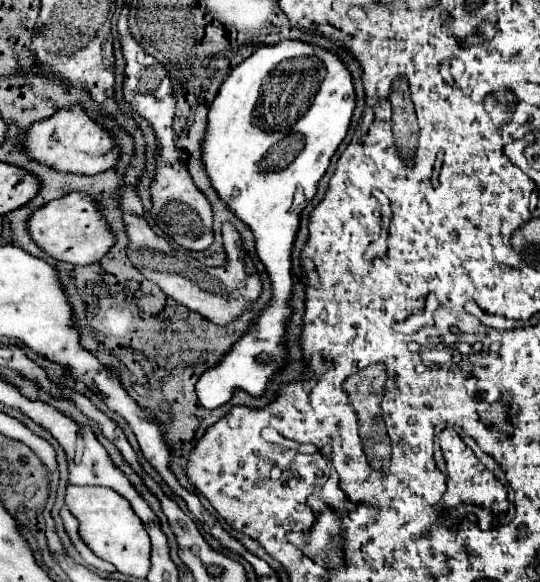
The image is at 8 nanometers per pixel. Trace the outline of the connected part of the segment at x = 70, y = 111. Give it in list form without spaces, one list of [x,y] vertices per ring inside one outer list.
[[[80,104],[60,108],[52,118],[40,120],[32,128],[28,128],[24,136],[26,136],[24,150],[28,152],[30,158],[64,172],[98,174],[108,168],[114,168],[120,156],[116,140],[102,128],[102,124],[92,120]]]

